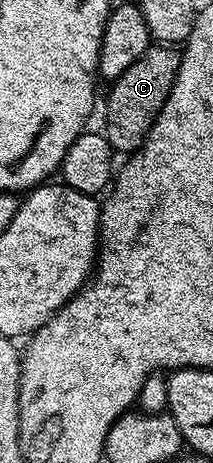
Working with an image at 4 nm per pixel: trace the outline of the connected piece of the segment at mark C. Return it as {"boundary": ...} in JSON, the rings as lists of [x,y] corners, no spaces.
{"boundary":[[[153,43],[150,44],[147,51],[143,51],[143,55],[139,55],[139,59],[135,59],[135,63],[131,63],[131,67],[127,67],[127,71],[123,71],[123,75],[116,77],[110,84],[113,86],[110,87],[109,98],[105,101],[105,126],[103,126],[103,132],[105,138],[111,143],[113,150],[118,154],[132,155],[145,142],[145,137],[155,123],[163,103],[167,103],[167,95],[171,95],[171,87],[175,83],[175,75],[179,71],[180,62],[181,54],[176,48],[164,43]]]}

